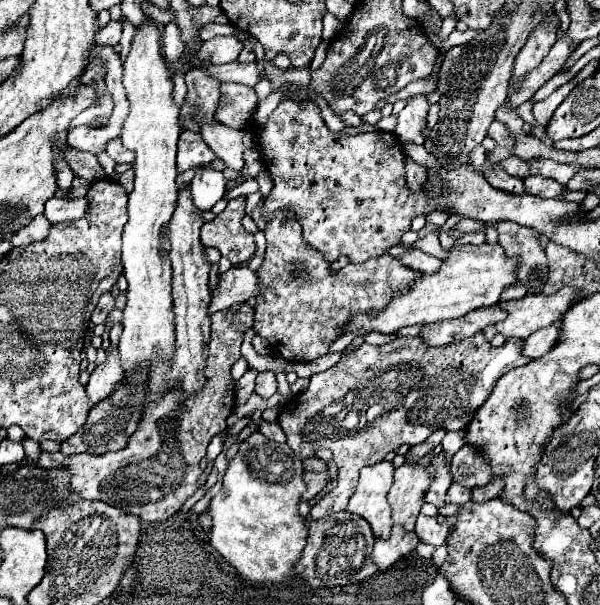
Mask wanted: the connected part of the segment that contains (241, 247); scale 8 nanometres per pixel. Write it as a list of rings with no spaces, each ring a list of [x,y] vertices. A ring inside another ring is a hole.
[[[239,196],[235,200],[229,200],[227,208],[221,214],[217,214],[211,222],[205,222],[205,226],[201,228],[201,242],[203,242],[203,246],[217,248],[221,252],[221,256],[231,260],[233,266],[237,266],[241,262],[247,262],[255,254],[255,250],[257,250],[257,246],[253,242],[253,234],[249,234],[241,226],[243,216],[245,216],[245,196]]]

